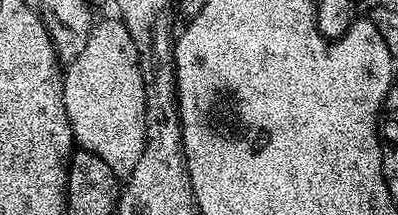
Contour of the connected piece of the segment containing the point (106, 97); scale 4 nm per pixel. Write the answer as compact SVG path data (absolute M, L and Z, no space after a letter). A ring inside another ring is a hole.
M99 19L88 34L88 42L81 54L76 54L72 63L65 65L62 78L62 97L72 126L75 145L83 152L96 154L116 174L119 181L129 180L132 170L140 163L146 141L146 102L144 98L144 78L138 65L138 51L121 19Z

